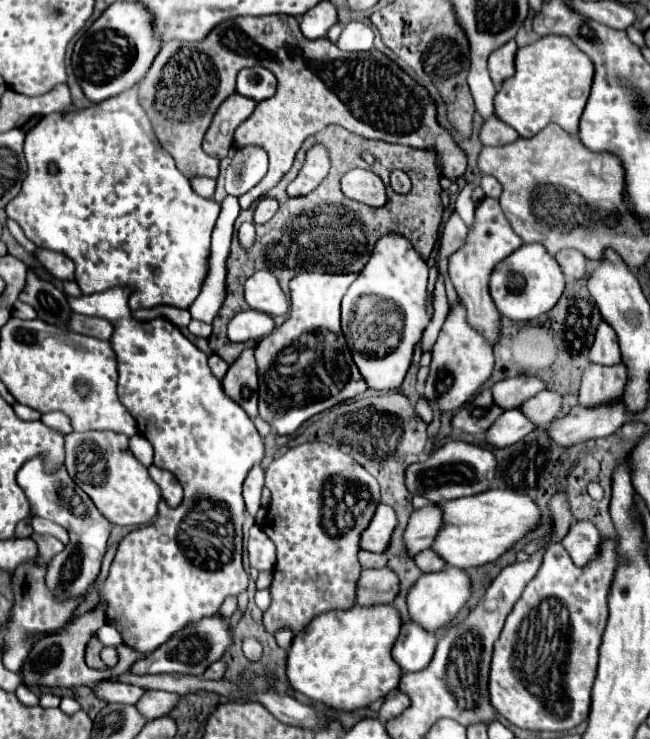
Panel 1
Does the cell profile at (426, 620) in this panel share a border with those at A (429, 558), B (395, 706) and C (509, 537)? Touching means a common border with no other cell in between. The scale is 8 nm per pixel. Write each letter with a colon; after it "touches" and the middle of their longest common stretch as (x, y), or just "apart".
A: touches (434, 571)
B: apart
C: touches (456, 567)

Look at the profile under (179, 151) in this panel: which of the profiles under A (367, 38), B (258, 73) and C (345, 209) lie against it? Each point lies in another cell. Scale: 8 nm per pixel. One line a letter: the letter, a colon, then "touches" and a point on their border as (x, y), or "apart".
A: touches (351, 51)
B: touches (263, 67)
C: touches (363, 137)

